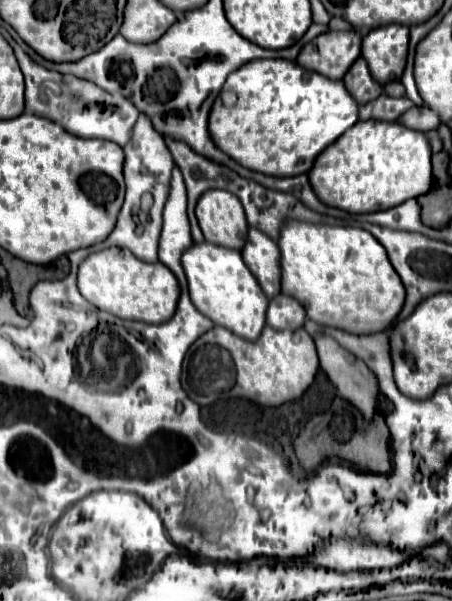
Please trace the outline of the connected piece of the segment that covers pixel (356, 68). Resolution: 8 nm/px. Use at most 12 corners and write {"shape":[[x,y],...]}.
{"shape":[[363,58],[349,68],[343,84],[359,104],[383,92]]}

